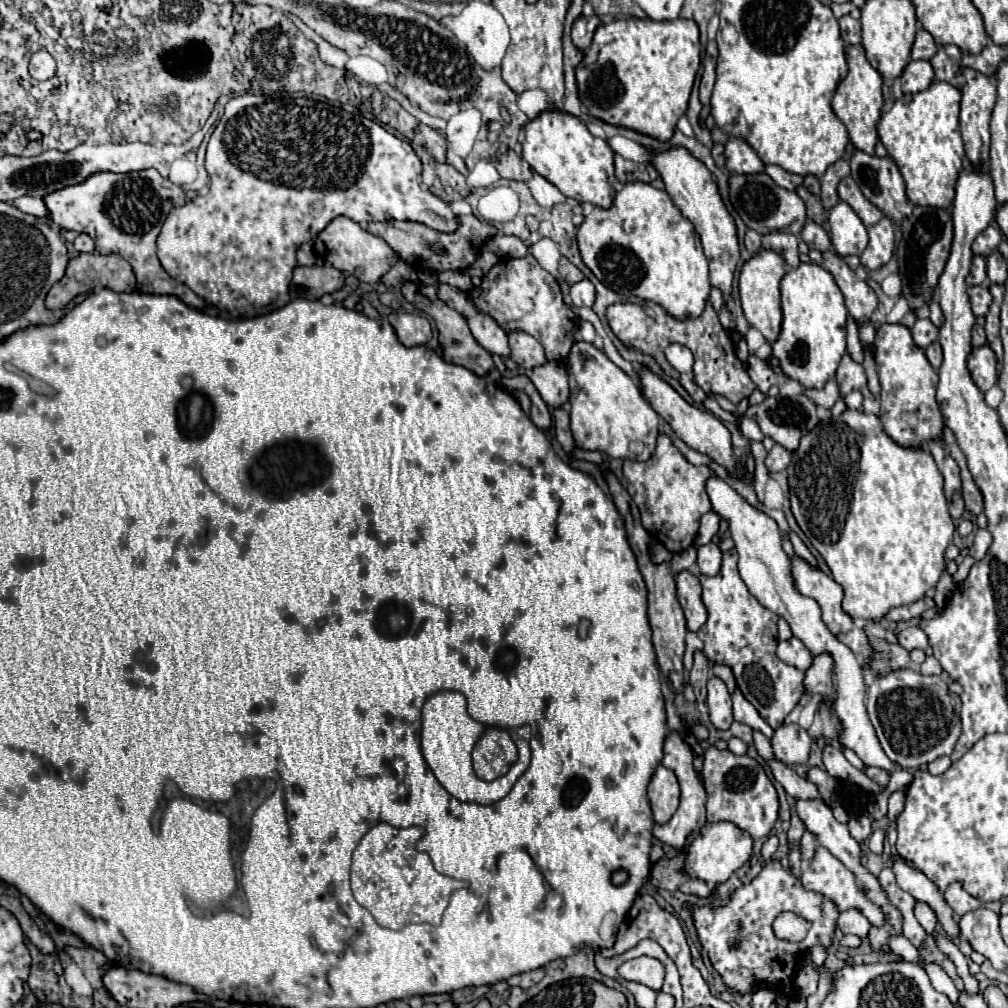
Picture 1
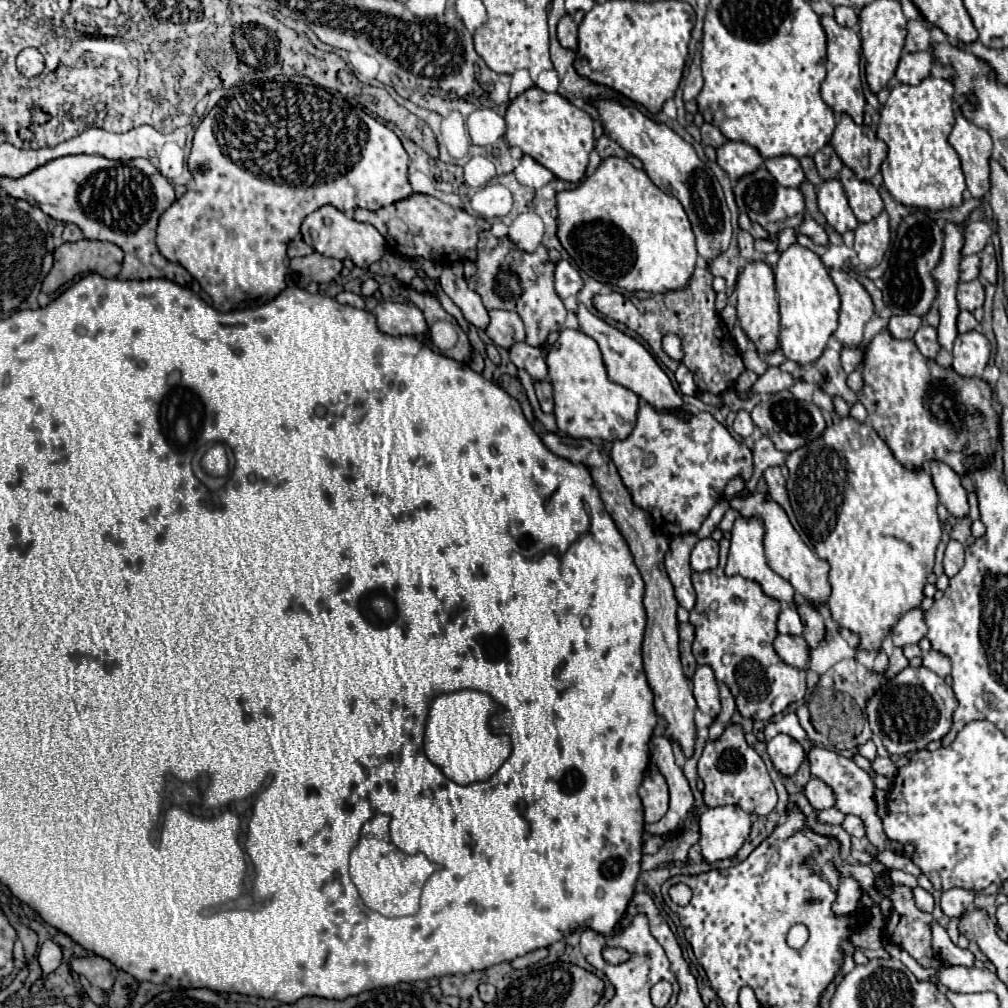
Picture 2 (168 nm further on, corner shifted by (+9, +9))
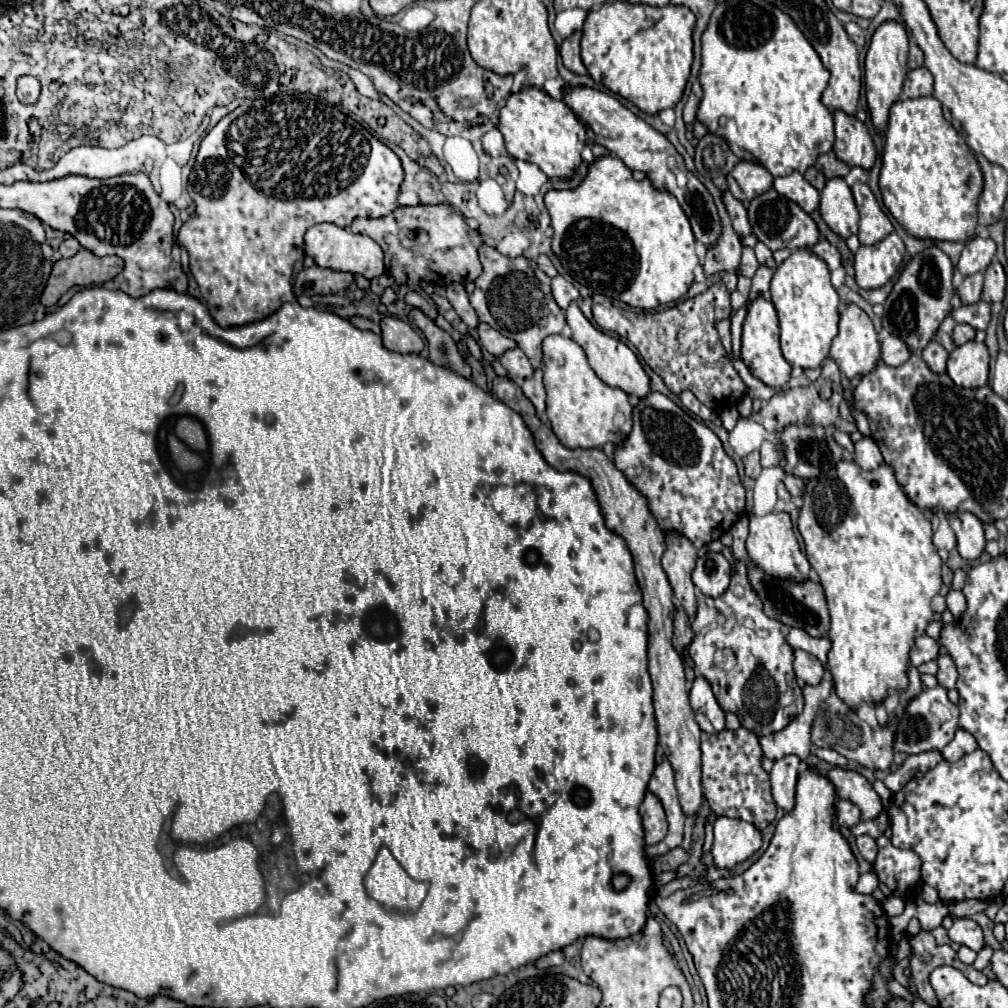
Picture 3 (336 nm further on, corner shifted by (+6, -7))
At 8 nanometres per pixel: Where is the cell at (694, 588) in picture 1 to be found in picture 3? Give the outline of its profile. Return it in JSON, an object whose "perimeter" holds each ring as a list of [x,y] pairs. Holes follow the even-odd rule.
{"perimeter":[[[676,532],[666,534],[666,552],[662,556],[662,568],[672,584],[676,604],[680,604],[690,620],[696,616],[696,588],[692,584],[692,570],[698,560],[694,544]]]}

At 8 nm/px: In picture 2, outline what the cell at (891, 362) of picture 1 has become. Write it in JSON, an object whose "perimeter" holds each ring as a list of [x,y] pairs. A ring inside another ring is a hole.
{"perimeter":[[[887,330],[881,332],[881,334],[877,334],[877,336],[871,340],[871,344],[869,344],[869,348],[867,348],[867,352],[865,352],[865,358],[863,358],[863,388],[857,392],[857,398],[859,398],[859,402],[861,402],[861,404],[867,408],[867,412],[869,412],[869,424],[871,424],[871,426],[877,430],[877,434],[887,442],[887,446],[891,448],[893,456],[895,456],[905,468],[909,468],[909,470],[919,470],[919,468],[923,468],[925,462],[929,462],[929,460],[939,460],[939,462],[945,462],[949,468],[953,468],[955,474],[965,476],[965,474],[973,472],[975,468],[983,468],[983,466],[987,466],[989,462],[995,460],[995,452],[997,452],[997,442],[999,442],[999,436],[1001,436],[1001,428],[999,428],[999,414],[997,414],[997,410],[993,408],[993,388],[991,388],[983,378],[965,378],[965,376],[953,372],[953,368],[939,366],[935,360],[921,356],[921,352],[917,350],[917,346],[913,344],[913,340],[895,340],[895,338],[889,336]]]}

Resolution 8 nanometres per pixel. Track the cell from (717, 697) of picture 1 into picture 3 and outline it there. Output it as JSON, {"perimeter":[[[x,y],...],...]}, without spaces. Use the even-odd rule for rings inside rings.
{"perimeter":[[[696,676],[692,690],[690,690],[690,704],[696,714],[696,722],[708,734],[724,730],[724,710],[720,708],[718,700],[712,694],[708,680]]]}

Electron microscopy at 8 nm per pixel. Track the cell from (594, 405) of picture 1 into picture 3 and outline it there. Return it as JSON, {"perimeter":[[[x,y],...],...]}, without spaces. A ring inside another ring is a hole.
{"perimeter":[[[560,334],[548,336],[544,340],[544,362],[544,386],[548,392],[546,412],[558,440],[570,450],[604,448],[608,442],[614,446],[622,444],[632,432],[632,404],[628,394],[606,386],[590,368],[584,348],[572,338]]]}

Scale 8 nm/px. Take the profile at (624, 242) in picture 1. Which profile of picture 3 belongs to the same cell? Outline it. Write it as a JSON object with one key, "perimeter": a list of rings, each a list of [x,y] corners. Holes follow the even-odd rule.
{"perimeter":[[[604,156],[604,158],[594,160],[594,164],[588,166],[588,176],[584,178],[584,182],[576,190],[550,190],[544,196],[544,202],[546,202],[546,208],[550,212],[552,228],[554,228],[554,236],[552,236],[552,250],[554,250],[554,254],[560,258],[560,262],[564,260],[562,266],[568,270],[568,274],[576,282],[580,282],[582,286],[590,288],[592,292],[608,296],[608,298],[616,298],[616,300],[626,302],[626,304],[630,304],[634,308],[648,308],[648,310],[652,310],[652,308],[658,308],[660,304],[678,302],[688,292],[688,288],[692,286],[692,282],[694,282],[694,268],[698,266],[698,256],[696,256],[696,250],[694,250],[694,234],[692,234],[690,222],[684,216],[678,200],[672,194],[668,194],[668,192],[656,192],[648,178],[644,178],[640,182],[634,180],[632,178],[632,170],[620,158]]]}

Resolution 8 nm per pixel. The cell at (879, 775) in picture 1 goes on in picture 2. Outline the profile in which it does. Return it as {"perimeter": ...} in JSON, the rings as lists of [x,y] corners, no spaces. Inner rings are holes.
{"perimeter":[[[875,758],[875,762],[871,762],[871,766],[875,768],[877,774],[887,776],[889,780],[893,780],[895,774],[897,774],[897,768],[895,768],[895,764],[891,762],[891,758]]]}

